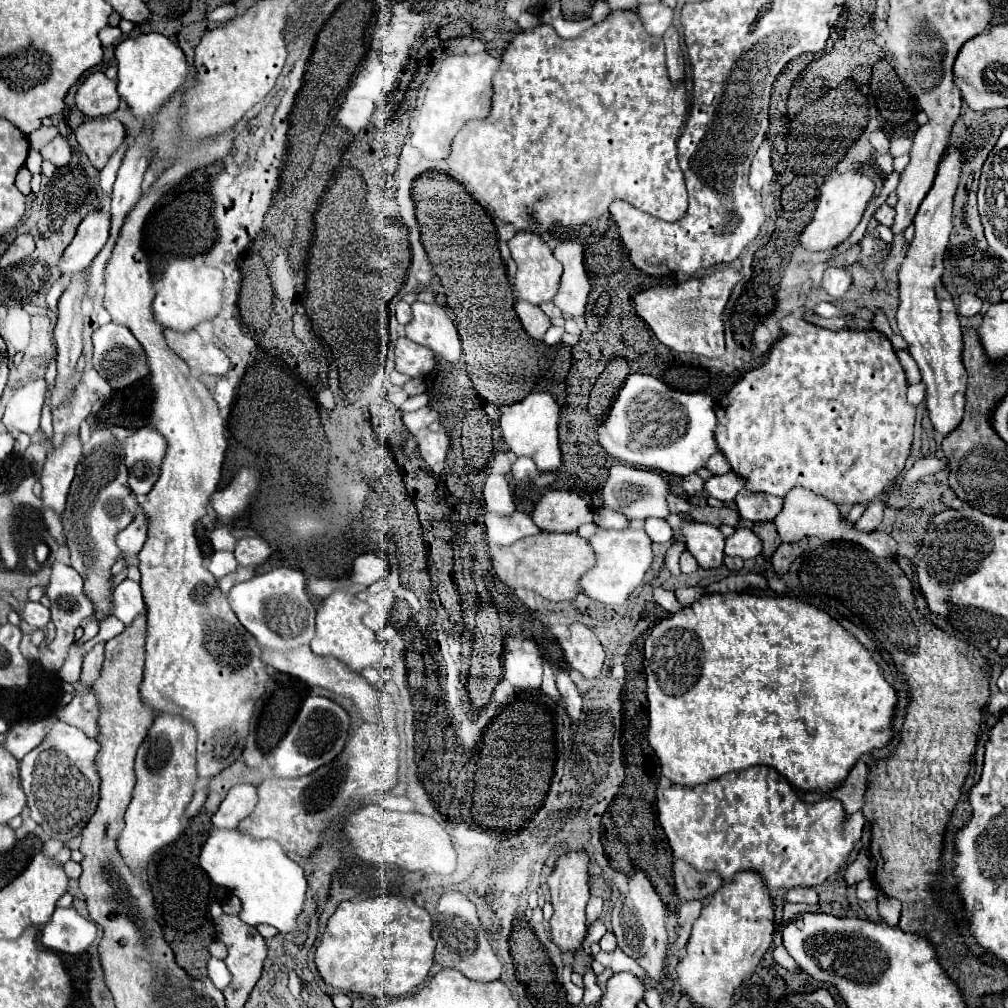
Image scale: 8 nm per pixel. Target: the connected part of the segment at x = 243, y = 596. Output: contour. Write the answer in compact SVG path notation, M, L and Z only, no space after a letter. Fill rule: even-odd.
M286 567L272 569L262 575L238 583L228 593L228 603L240 623L256 637L262 647L286 651L310 643L314 637L314 605L306 593L306 577Z

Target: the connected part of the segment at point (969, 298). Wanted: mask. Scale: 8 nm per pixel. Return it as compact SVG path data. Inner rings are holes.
M962 293L960 295L960 305L958 305L958 315L960 317L972 317L972 315L980 313L980 307L982 307L982 301L976 295Z

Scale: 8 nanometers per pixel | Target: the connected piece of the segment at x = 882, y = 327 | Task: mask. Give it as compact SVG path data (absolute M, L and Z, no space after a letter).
M876 311L874 313L874 319L872 319L872 325L874 325L874 329L878 329L878 331L882 331L888 339L892 337L892 329L890 329L890 323L888 323L888 317L882 313L882 311Z

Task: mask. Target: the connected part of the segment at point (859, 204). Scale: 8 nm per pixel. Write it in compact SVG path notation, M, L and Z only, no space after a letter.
M848 171L828 179L818 191L818 207L816 207L814 219L800 235L800 245L808 251L828 251L838 247L842 241L846 241L850 233L856 229L856 225L860 223L866 211L866 205L874 195L874 189L876 189L874 181L862 171Z

